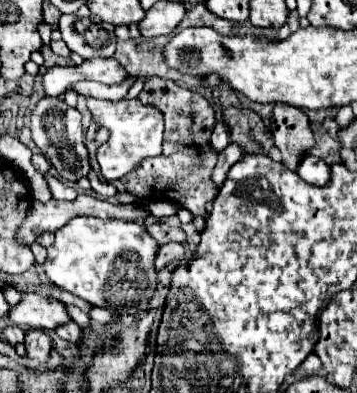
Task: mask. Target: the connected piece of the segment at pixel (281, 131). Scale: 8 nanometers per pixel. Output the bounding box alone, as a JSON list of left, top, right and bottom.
[271,105,313,169]

